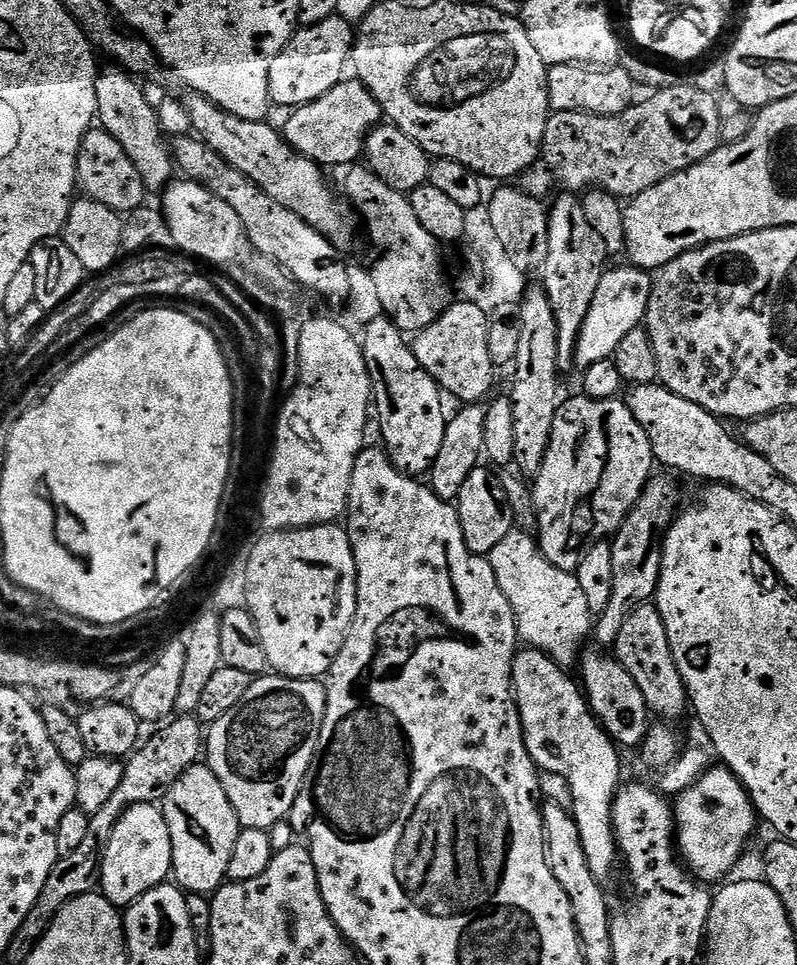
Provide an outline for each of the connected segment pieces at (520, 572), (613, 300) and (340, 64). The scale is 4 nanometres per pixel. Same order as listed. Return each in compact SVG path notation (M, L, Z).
M520 530L502 539L486 556L492 563L494 574L506 602L514 610L516 634L529 649L546 653L558 667L572 670L582 655L580 643L594 632L594 616L588 611L586 594L578 586L575 574L558 570L540 551L540 545Z
M604 278L598 286L594 301L587 305L588 313L584 316L584 325L580 328L580 337L576 340L577 369L583 370L594 366L594 362L613 359L618 350L618 342L630 334L630 330L641 327L648 315L647 287L640 284L627 284L624 280Z
M331 14L320 20L317 24L312 24L309 28L301 27L293 32L288 45L282 50L282 54L278 54L278 58L274 58L274 66L270 66L270 86L273 90L280 88L316 88L315 90L330 90L334 86L338 86L341 80L345 79L346 73L349 71L350 61L352 59L352 46L356 42L356 32L354 24L349 20L337 14Z

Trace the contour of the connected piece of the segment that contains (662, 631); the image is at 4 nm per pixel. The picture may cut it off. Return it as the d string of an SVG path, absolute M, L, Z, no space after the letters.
M654 606L635 608L622 622L622 630L618 634L618 642L614 655L620 664L638 682L638 690L642 690L642 698L646 698L649 713L656 712L663 721L676 722L684 715L689 715L690 701L688 688L684 684L682 674L674 662L674 654L670 650L670 638L666 634L666 626L662 622L662 614Z

